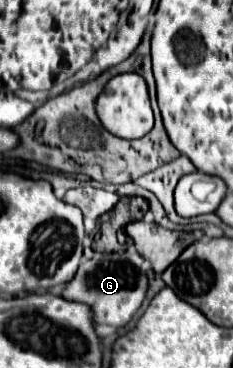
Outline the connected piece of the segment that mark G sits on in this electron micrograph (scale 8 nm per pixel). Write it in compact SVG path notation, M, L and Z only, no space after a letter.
M129 247L123 253L95 253L93 259L79 265L79 271L71 283L67 283L63 297L71 301L83 301L91 307L95 323L105 323L113 327L125 327L137 309L143 305L149 279L147 273L141 269L143 257L135 251L135 247Z

